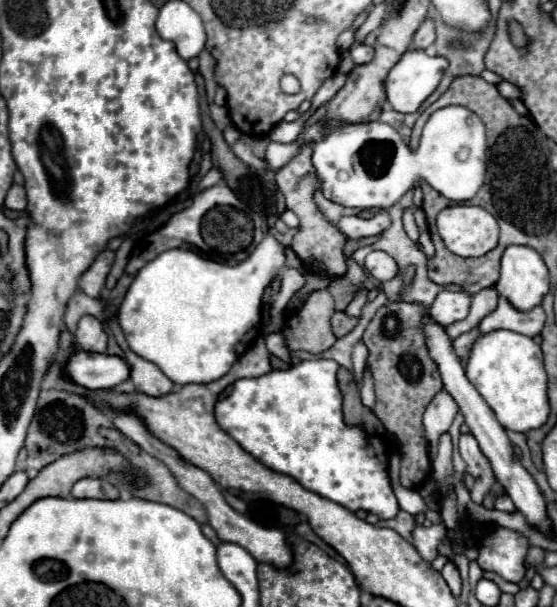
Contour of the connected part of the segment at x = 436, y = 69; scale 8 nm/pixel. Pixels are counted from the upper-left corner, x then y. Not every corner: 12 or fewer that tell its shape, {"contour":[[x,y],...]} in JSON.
{"contour":[[407,49],[385,79],[387,101],[415,113],[449,61]]}

